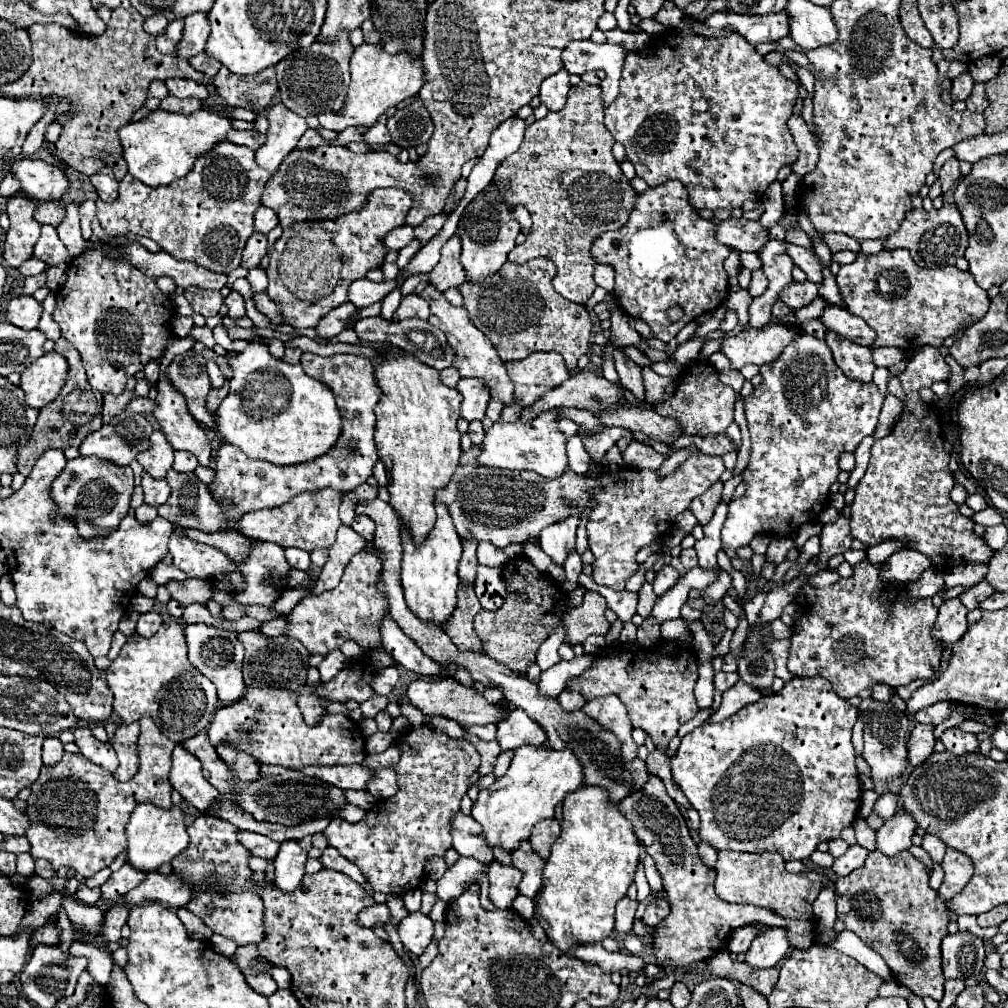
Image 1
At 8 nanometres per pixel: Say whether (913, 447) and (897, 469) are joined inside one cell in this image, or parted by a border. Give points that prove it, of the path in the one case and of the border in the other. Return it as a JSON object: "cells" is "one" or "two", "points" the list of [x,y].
{"cells":"one","points":[[908,460]]}

